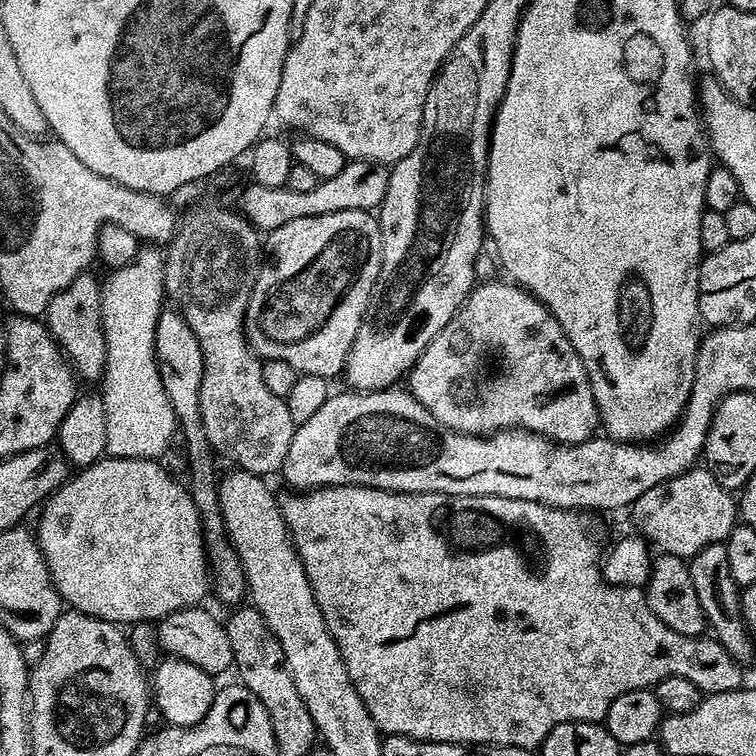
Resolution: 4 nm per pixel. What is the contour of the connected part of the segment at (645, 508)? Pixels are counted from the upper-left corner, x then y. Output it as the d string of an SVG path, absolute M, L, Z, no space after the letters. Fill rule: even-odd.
M693 466L687 472L678 474L658 486L650 486L650 490L643 492L630 506L631 512L632 524L636 527L633 529L643 536L653 549L670 556L685 558L698 554L698 550L704 550L711 544L725 543L730 530L738 522L738 504L733 493L720 485L718 478L714 478L714 474L710 474L703 466Z

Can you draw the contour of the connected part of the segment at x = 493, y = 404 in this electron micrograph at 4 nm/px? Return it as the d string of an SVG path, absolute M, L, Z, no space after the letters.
M492 278L487 282L477 283L471 294L465 298L464 305L454 314L454 318L450 318L450 322L446 322L446 326L442 326L440 333L432 339L430 346L426 346L426 350L416 359L416 365L412 367L406 377L407 391L422 406L426 406L426 410L430 410L430 414L434 414L434 418L438 418L438 422L442 422L455 432L464 432L468 436L490 436L493 432L522 428L525 432L536 432L539 436L554 440L557 444L580 444L583 440L592 439L598 428L598 417L594 394L590 390L590 382L586 370L582 366L582 358L578 358L578 354L566 338L562 326L558 326L558 322L550 314L550 310L545 304L541 304L532 293L525 292L519 284L515 282L503 284L502 281L496 279Z

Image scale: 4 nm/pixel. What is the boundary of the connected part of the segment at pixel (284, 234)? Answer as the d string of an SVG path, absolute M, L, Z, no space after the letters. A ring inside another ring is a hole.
M338 210L334 214L322 214L314 218L294 218L294 222L286 222L286 226L278 226L267 237L266 244L272 247L272 268L261 267L252 284L252 297L248 308L244 312L244 337L248 340L248 347L256 353L261 361L277 360L286 362L298 374L306 376L322 376L325 378L339 377L344 367L344 360L348 356L350 346L358 334L358 326L362 326L364 316L368 312L368 303L376 285L382 262L382 242L380 241L380 221L372 212L362 210Z

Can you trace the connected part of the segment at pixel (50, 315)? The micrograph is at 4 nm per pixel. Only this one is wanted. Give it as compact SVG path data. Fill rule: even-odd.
M84 271L66 290L50 298L50 306L44 312L43 319L48 332L56 340L61 352L68 358L72 371L81 381L99 381L104 375L106 362L106 338L103 332L102 306L100 305L101 281L91 276L91 271Z

